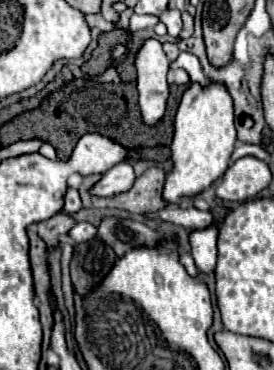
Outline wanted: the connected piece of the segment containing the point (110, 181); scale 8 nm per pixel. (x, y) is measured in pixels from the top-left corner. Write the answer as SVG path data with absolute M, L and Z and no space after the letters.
M120 162L102 174L102 178L90 188L90 194L98 196L98 198L110 198L110 196L128 192L132 188L134 180L136 180L136 176L134 176L132 166L126 162Z

